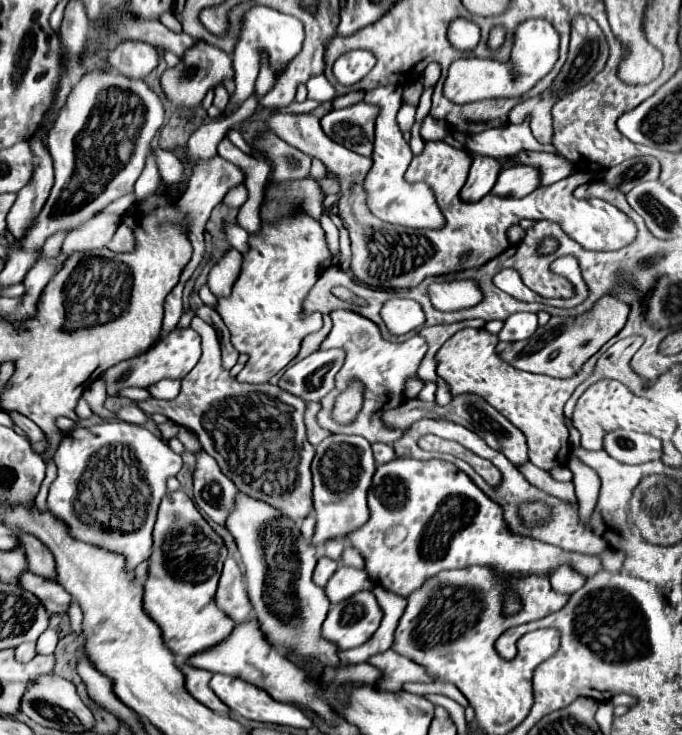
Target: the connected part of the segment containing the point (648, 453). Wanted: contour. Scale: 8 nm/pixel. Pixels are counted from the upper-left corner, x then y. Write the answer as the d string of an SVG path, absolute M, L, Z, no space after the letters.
M612 430L604 438L604 450L624 464L644 464L662 456L662 446L640 446L640 432Z

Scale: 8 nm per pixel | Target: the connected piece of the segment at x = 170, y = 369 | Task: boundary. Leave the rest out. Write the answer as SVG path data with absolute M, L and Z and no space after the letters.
M176 328L158 344L158 350L148 350L142 356L136 356L134 364L124 364L122 368L110 368L102 376L106 380L108 394L116 396L116 392L120 388L126 388L126 386L148 388L150 384L154 384L162 378L184 378L196 366L198 358L200 358L200 338L198 338L198 334L194 334L192 328L184 328L184 330Z

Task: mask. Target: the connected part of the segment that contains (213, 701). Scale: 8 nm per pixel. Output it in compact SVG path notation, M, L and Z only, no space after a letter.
M180 664L182 672L186 674L186 688L188 692L198 700L202 702L204 706L212 708L214 712L218 714L230 714L232 710L212 692L212 688L208 686L210 678L212 678L212 672L206 672L206 670L198 670L198 668L190 668L186 664Z

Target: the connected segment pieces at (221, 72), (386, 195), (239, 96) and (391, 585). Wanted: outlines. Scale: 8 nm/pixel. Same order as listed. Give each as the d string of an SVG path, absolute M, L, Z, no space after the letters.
M196 42L192 48L184 52L180 62L174 68L166 68L160 76L160 86L166 98L184 114L190 116L196 108L200 108L200 102L204 100L208 88L218 86L224 78L232 78L230 70L230 56L206 42Z
M382 86L378 90L370 90L370 92L366 92L364 102L380 108L380 114L376 118L376 140L374 140L374 152L372 152L374 164L364 180L368 210L376 218L390 222L390 224L398 224L398 226L415 229L430 228L432 230L442 228L446 224L446 220L436 204L432 190L428 186L408 184L404 180L404 172L412 160L412 152L396 124L396 114L402 104L402 88L400 86Z
M266 6L250 8L244 16L244 28L242 28L240 40L236 44L236 50L232 54L236 90L230 96L230 106L238 108L252 94L254 82L256 82L256 76L258 76L258 68L260 68L260 56L258 56L260 50L268 52L270 68L278 70L282 64L290 62L290 58L294 58L298 54L298 50L302 50L302 42L304 42L304 28L302 28L302 22L298 18L282 14L282 12L266 8Z
M394 458L392 462L378 466L368 490L368 508L368 522L348 532L344 540L362 554L366 564L364 568L370 578L374 578L376 586L382 586L404 598L422 588L428 578L434 578L442 570L454 568L488 566L500 576L552 576L558 568L570 566L584 578L596 574L602 568L596 556L568 552L558 546L510 534L502 518L502 508L494 500L486 498L486 494L470 480L468 474L444 460L420 462L410 458Z

